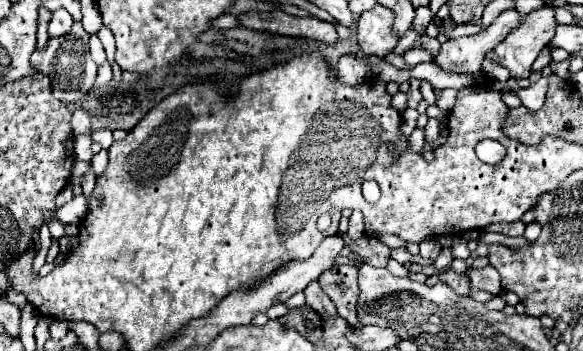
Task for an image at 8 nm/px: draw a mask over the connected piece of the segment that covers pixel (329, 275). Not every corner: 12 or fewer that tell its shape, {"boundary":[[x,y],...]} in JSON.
{"boundary":[[335,266],[317,282],[349,326],[359,328],[357,268]]}

